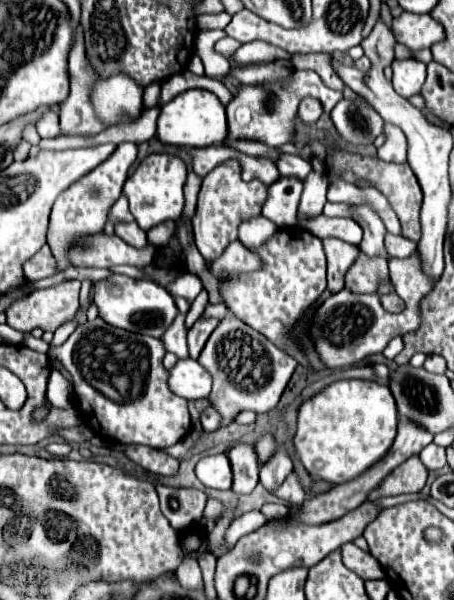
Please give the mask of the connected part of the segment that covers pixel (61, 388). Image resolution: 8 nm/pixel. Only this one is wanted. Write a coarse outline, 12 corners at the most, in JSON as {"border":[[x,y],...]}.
{"border":[[57,369],[51,371],[47,399],[57,409],[67,409],[71,383]]}

